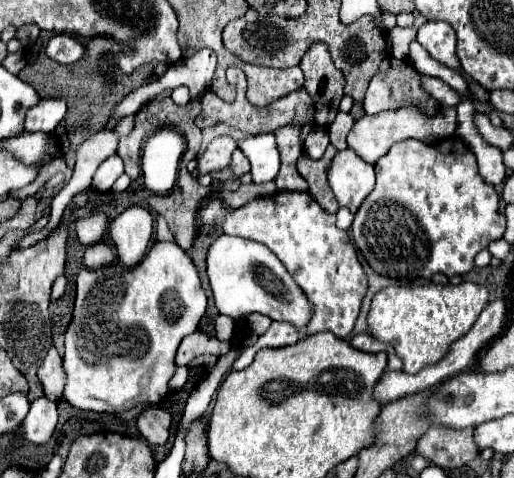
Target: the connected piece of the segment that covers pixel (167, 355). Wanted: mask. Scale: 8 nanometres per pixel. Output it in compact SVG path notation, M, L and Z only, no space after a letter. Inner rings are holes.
M155 243L133 269L125 269L121 265L81 269L77 275L75 311L65 333L65 401L77 409L97 413L121 413L139 403L157 405L169 393L169 381L177 371L177 347L183 337L197 331L199 321L205 315L205 307L207 297L201 287L199 273L191 257L177 243Z

